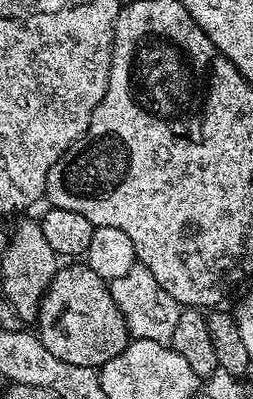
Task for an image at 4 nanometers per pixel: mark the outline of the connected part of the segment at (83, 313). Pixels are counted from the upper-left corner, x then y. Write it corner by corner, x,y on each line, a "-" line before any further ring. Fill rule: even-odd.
73,261
70,267
58,266
55,277
41,302
35,324
36,334
47,345
47,353
67,361
67,365
83,365
99,369
111,357
119,357
131,342
125,318
119,313
109,292
109,283
84,262

